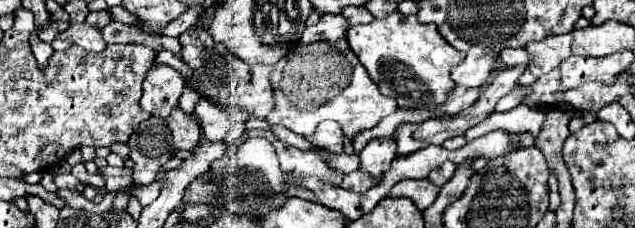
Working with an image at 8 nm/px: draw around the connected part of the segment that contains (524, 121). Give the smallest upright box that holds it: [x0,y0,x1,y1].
[465,105,545,141]

